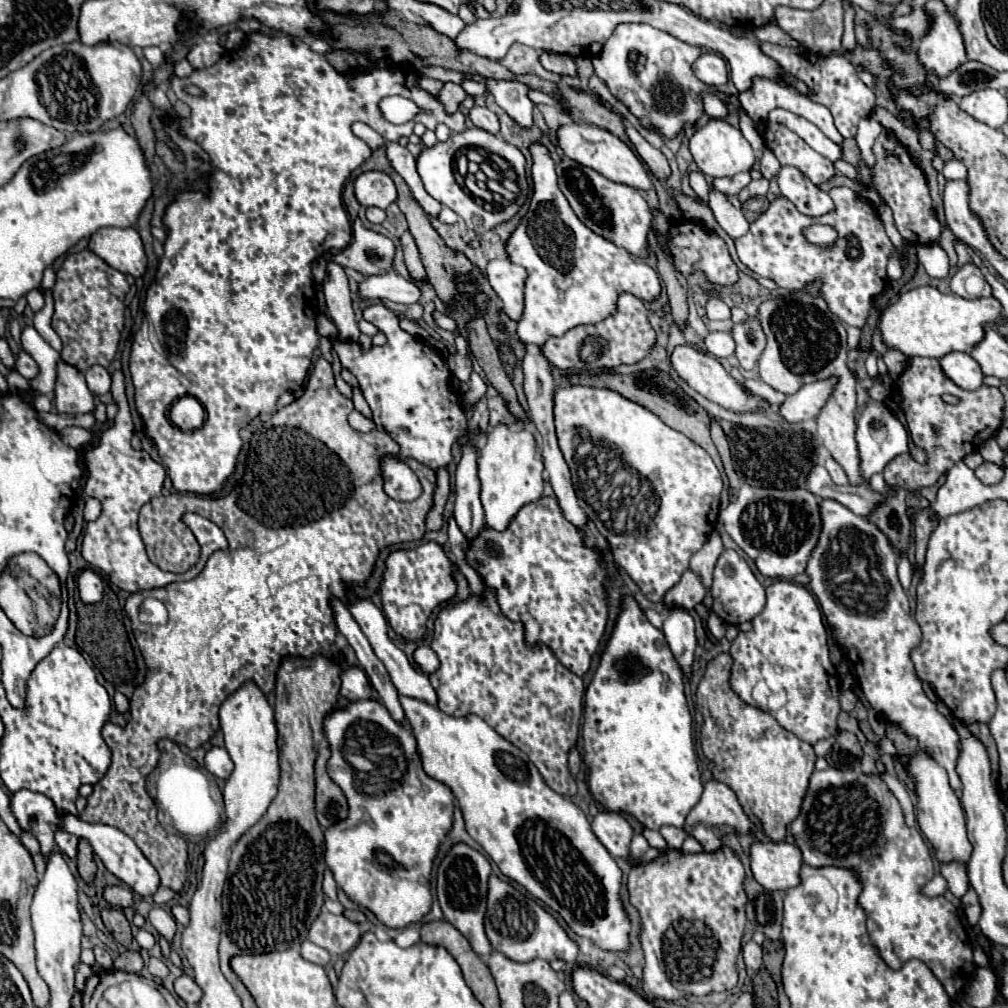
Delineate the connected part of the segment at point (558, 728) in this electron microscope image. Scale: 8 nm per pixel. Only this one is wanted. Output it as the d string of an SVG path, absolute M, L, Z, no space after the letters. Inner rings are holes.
M484 589L484 599L478 599L476 595L472 595L468 601L450 603L450 605L446 605L446 607L440 611L440 615L438 615L438 619L436 619L436 627L434 627L432 651L434 651L434 653L438 655L438 659L440 659L440 669L438 669L438 671L432 675L432 679L430 679L430 683L432 683L432 687L434 687L436 695L438 695L438 707L440 707L444 713L454 715L454 717L462 717L462 715L474 713L474 715L478 715L480 719L484 719L494 731L498 731L504 739L508 739L510 743L514 743L518 749L522 749L522 751L530 757L530 761L538 767L542 779L546 781L546 785L548 785L550 789L554 789L556 793L560 793L560 795L564 795L564 797L572 797L572 795L576 793L576 783L574 783L574 777L572 777L570 771L568 771L568 751L570 751L570 747L576 745L578 731L580 731L582 697L584 697L584 683L582 683L582 679L580 679L578 675L574 675L572 671L568 671L568 669L554 657L554 653L552 653L548 647L538 645L538 647L534 647L534 649L528 649L526 643L524 643L522 625L520 625L520 623L510 623L510 621L500 613L500 609L498 609L498 605L496 605L496 599L494 599L494 591L490 591L490 589Z

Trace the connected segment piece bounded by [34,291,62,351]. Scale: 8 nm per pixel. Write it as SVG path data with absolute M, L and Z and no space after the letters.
M44 291L44 297L46 297L46 305L42 307L42 311L38 311L38 313L34 315L34 327L36 327L36 331L38 331L56 351L60 351L60 349L62 349L62 341L60 341L60 337L56 335L56 331L54 331L52 325L50 325L50 319L52 319L52 313L54 313L52 293L50 293L50 291Z

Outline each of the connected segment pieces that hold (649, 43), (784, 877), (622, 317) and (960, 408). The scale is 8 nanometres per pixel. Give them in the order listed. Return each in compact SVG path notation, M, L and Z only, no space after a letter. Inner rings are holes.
M620 23L592 63L596 75L606 83L610 93L622 101L634 117L638 117L642 127L672 139L680 131L694 127L694 123L704 115L702 93L716 93L726 105L740 103L736 95L718 91L694 75L692 63L700 53L698 47L646 23Z
M754 841L750 849L750 867L754 879L768 891L786 891L800 883L802 851L786 841Z
M622 295L618 299L618 313L602 323L578 325L562 337L550 337L544 345L544 355L560 371L590 371L590 369L614 369L622 363L638 363L654 345L654 331L648 323L648 309L640 299Z
M912 357L906 363L902 375L898 377L896 389L902 399L902 409L906 415L910 439L914 441L916 447L922 447L926 451L928 461L926 465L888 463L884 469L884 479L890 487L900 487L904 491L918 491L922 487L936 485L942 473L946 473L954 463L964 459L968 453L976 451L986 439L994 437L1002 425L1004 397L998 391L998 387L982 385L976 391L964 391L942 375L938 359ZM946 393L956 395L960 401L956 405L946 403L942 399Z

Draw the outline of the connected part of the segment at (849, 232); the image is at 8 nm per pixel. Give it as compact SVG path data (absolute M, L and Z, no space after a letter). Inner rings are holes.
M836 187L832 189L832 201L836 205L834 211L818 219L810 219L808 215L802 215L798 209L794 209L786 197L774 199L770 207L754 223L750 223L748 233L736 239L736 251L748 269L760 277L772 279L778 287L788 291L798 291L814 277L822 277L826 281L826 291L822 291L822 295L830 311L844 323L862 329L866 325L874 297L888 283L886 265L894 253L894 245L888 239L876 209L864 197L848 187ZM812 223L826 223L838 231L840 237L834 249L818 251L804 241L802 229ZM850 237L860 243L860 255L856 259L848 255Z

